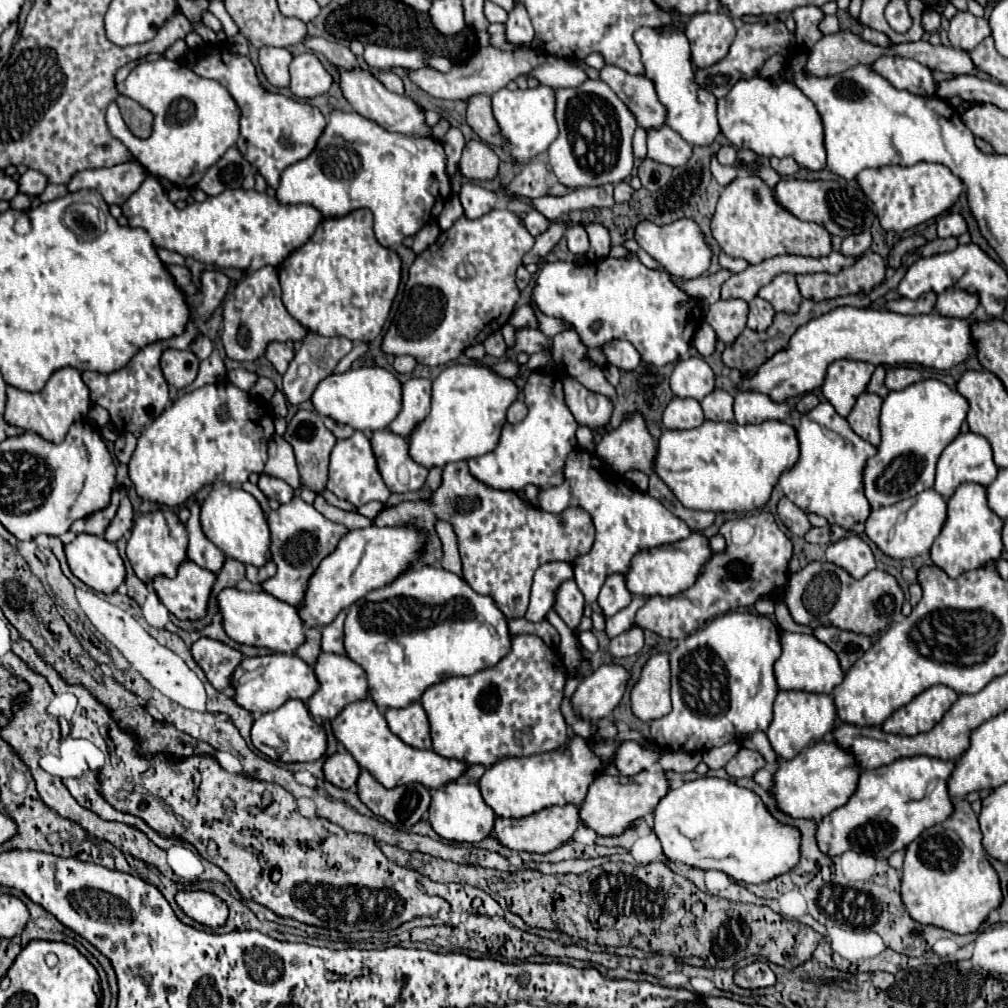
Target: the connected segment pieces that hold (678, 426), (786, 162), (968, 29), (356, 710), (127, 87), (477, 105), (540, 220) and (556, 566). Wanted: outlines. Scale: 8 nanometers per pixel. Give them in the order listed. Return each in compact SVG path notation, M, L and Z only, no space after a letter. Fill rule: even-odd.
M674 398L664 410L664 426L668 430L690 430L704 422L704 414L698 400Z
M770 158L770 166L780 174L780 176L792 176L800 170L794 158Z
M958 12L950 20L948 40L954 48L960 50L974 50L986 36L990 36L990 26L984 18L976 18L970 12Z
M360 700L360 702L348 704L338 714L338 718L332 720L332 730L338 742L346 746L346 750L356 758L356 762L364 770L368 770L374 778L378 778L378 782L386 788L414 784L414 782L424 784L426 788L440 788L448 782L458 780L468 770L466 762L444 758L436 754L434 750L418 750L404 744L396 734L390 732L386 718L380 714L374 700Z
M156 60L136 66L128 78L118 84L118 92L136 100L154 116L150 138L136 138L120 116L116 104L108 106L106 122L114 138L118 138L132 156L142 162L150 176L168 178L176 186L194 188L204 172L222 158L222 154L238 140L240 110L230 92L216 80L194 74L180 62Z
M472 96L468 100L468 112L466 112L466 120L468 124L472 126L472 130L488 144L494 144L494 146L500 146L500 148L506 148L506 140L502 138L502 132L500 132L500 126L492 114L492 102L490 102L490 96Z
M532 210L524 216L524 226L528 228L528 232L532 236L538 236L538 234L546 232L548 226L552 226L552 224L554 224L554 220L548 220L544 214L538 214L536 210Z
M546 562L546 564L542 564L534 574L530 606L526 610L526 620L542 622L554 606L558 586L570 578L574 578L574 570L572 570L570 562Z

